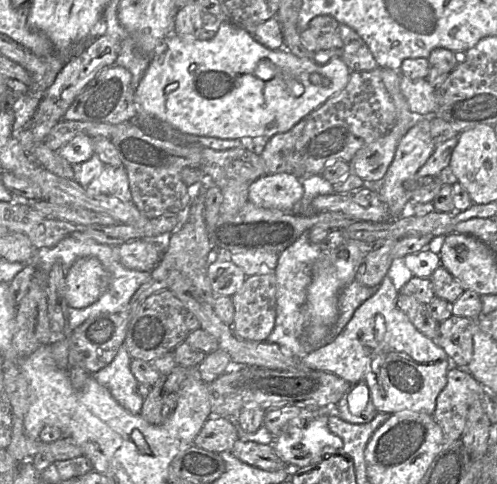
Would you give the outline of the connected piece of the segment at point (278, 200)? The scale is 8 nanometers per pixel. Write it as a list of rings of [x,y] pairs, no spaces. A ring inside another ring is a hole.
[[[266,174],[250,184],[248,202],[260,207],[292,212],[303,194],[301,180],[293,174]]]

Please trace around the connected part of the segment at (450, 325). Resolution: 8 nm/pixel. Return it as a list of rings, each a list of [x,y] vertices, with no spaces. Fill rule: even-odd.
[[[452,315],[439,324],[436,343],[447,353],[451,363],[466,369],[473,356],[473,337],[478,320]]]

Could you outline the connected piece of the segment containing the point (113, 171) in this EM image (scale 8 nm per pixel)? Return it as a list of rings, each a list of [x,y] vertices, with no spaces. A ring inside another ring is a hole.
[[[104,166],[102,172],[87,186],[87,191],[94,195],[108,195],[121,201],[132,201],[129,178],[124,166]]]

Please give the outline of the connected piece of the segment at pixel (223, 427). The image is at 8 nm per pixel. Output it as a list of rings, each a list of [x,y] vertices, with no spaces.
[[[210,417],[194,440],[194,445],[212,452],[229,452],[239,440],[237,427],[225,417]]]

